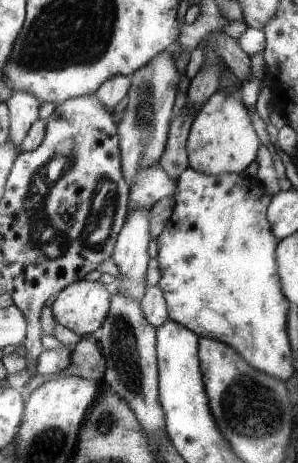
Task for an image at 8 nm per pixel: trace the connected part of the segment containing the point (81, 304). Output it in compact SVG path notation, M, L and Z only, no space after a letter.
M75 280L57 293L51 305L53 319L78 336L97 334L108 317L111 292L97 280Z

